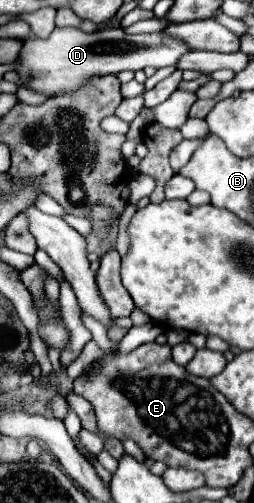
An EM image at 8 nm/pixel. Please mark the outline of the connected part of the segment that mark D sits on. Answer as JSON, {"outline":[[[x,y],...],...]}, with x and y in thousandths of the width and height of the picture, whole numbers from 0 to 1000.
{"outline":[[[213,56],[189,76],[110,76],[79,103],[87,131],[71,135],[79,151],[110,163],[110,175],[165,183],[181,191],[228,191],[244,183],[283,183],[315,175],[362,151],[457,147],[480,139],[567,139],[575,131],[638,135],[701,127],[709,111],[748,103],[724,80],[693,80],[654,64],[598,68],[496,68],[480,56],[362,64],[339,68],[307,56]]]}

